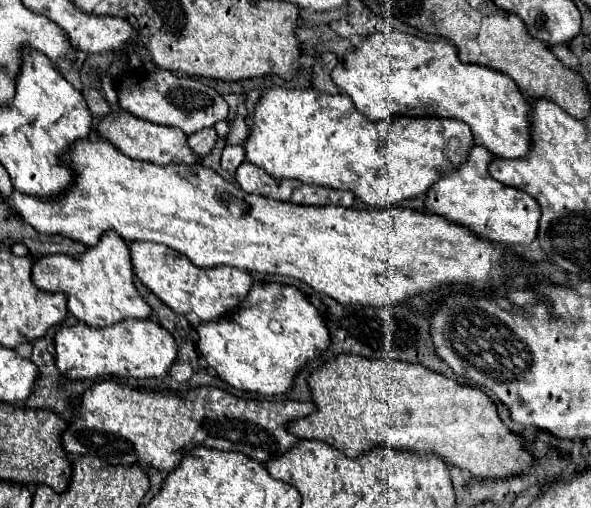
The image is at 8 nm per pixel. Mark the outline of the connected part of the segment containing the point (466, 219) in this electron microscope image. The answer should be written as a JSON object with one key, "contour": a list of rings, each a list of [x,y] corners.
{"contour":[[[474,144],[472,152],[468,154],[468,164],[464,164],[460,172],[452,172],[452,176],[442,176],[426,192],[426,210],[432,214],[440,214],[454,224],[466,226],[468,230],[476,232],[476,236],[484,236],[492,242],[510,246],[530,244],[538,234],[540,206],[530,194],[496,182],[488,174],[490,160],[492,154],[484,146]]]}

